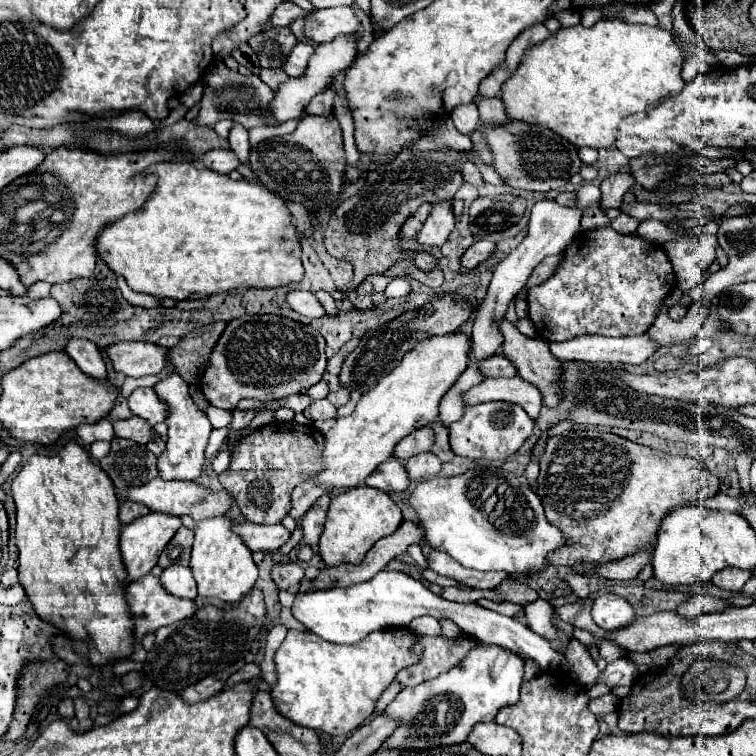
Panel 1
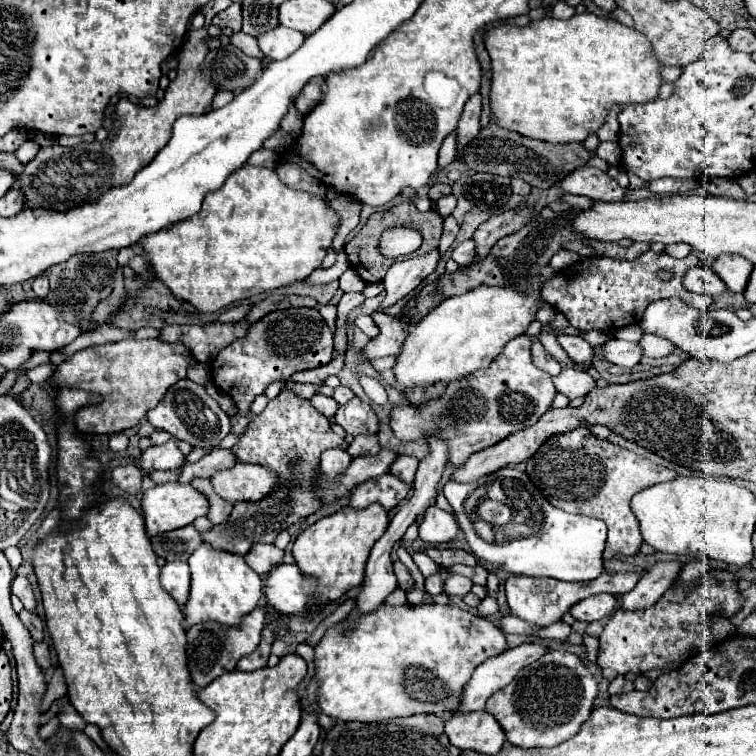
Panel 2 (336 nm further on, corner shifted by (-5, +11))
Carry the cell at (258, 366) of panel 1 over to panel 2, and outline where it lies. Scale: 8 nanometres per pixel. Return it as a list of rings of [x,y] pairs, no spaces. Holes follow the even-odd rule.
[[[284,309],[268,313],[250,327],[246,339],[238,339],[218,353],[212,363],[212,381],[234,399],[240,415],[250,415],[254,397],[262,395],[272,381],[286,381],[296,371],[330,363],[330,337],[330,327],[318,309]]]

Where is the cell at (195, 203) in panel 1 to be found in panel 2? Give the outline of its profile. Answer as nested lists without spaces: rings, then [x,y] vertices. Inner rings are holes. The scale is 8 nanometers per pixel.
[[[244,165],[226,179],[220,191],[208,193],[204,197],[198,215],[174,223],[160,233],[150,233],[142,237],[140,243],[150,265],[154,267],[156,277],[176,297],[192,303],[200,313],[214,313],[234,301],[242,301],[252,295],[306,279],[322,265],[336,235],[338,223],[338,213],[330,209],[324,199],[286,187],[274,169]]]

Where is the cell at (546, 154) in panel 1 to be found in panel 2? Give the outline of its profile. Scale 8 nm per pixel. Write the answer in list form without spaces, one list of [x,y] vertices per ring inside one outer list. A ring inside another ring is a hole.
[[[584,165],[570,173],[560,187],[572,195],[584,195],[592,201],[622,201],[626,197],[626,189],[620,187],[614,179],[610,179],[604,171]]]

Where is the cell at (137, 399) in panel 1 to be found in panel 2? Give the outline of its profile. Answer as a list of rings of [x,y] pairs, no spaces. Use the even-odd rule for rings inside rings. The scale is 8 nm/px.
[[[180,379],[176,385],[172,385],[164,399],[152,409],[148,411],[146,419],[162,431],[168,431],[172,437],[178,437],[180,441],[190,443],[196,449],[216,449],[220,445],[220,441],[230,433],[228,425],[228,415],[218,407],[218,403],[206,393],[204,385],[198,385],[190,379]]]

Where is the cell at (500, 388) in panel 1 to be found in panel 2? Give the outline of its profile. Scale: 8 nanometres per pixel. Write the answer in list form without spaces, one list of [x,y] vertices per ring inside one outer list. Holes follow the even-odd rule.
[[[562,369],[562,373],[554,377],[554,385],[568,399],[576,399],[576,397],[588,395],[596,387],[596,381],[586,371]]]

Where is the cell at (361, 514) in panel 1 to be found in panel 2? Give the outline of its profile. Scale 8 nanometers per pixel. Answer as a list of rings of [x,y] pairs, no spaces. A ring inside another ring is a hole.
[[[372,503],[368,509],[362,511],[344,507],[338,513],[306,527],[296,537],[292,547],[294,561],[298,569],[302,569],[302,575],[314,577],[318,581],[318,597],[322,597],[322,605],[318,605],[318,609],[310,609],[310,613],[306,613],[308,617],[314,617],[328,603],[338,601],[348,589],[360,587],[370,549],[382,537],[388,523],[390,523],[388,511],[378,503]]]

